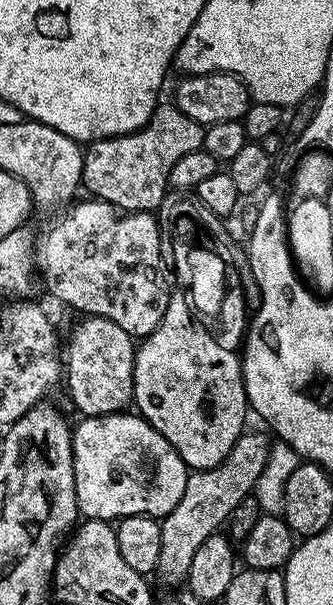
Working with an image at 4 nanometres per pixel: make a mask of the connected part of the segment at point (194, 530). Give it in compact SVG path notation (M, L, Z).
M241 434L234 448L230 448L226 460L222 460L222 464L209 470L192 470L189 473L185 492L182 493L177 507L160 522L162 552L158 556L154 574L166 585L176 586L179 582L181 585L187 579L190 563L194 561L194 552L198 552L198 547L229 521L243 498L255 491L258 476L262 476L262 468L266 466L270 445L269 435L264 434Z

